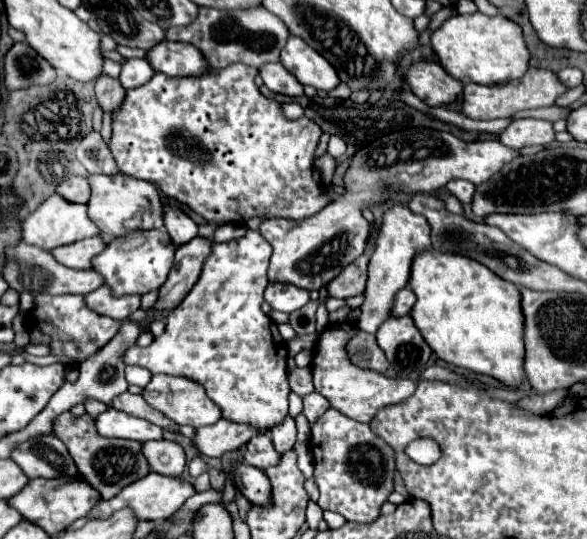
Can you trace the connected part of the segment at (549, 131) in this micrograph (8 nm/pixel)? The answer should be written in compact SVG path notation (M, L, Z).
M515 119L501 135L499 141L511 149L527 145L551 145L555 141L553 123L543 119Z

